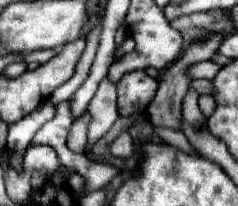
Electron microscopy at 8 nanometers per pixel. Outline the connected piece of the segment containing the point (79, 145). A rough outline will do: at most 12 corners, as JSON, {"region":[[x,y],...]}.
{"region":[[90,115],[76,121],[68,133],[68,149],[84,153]]}

